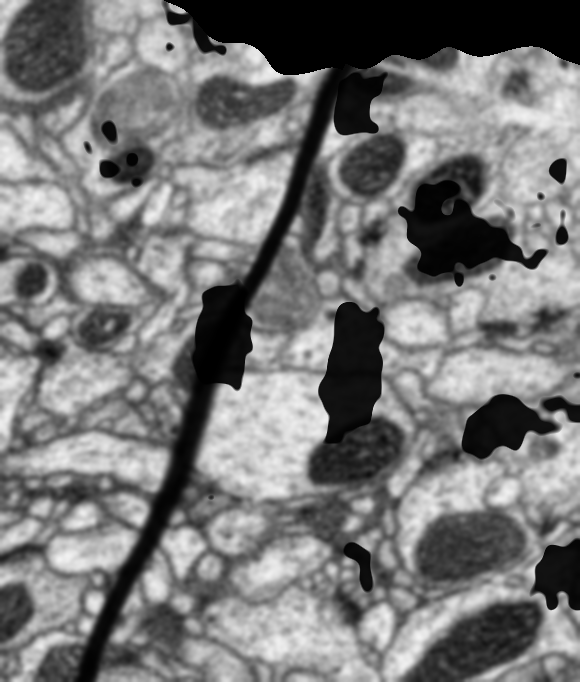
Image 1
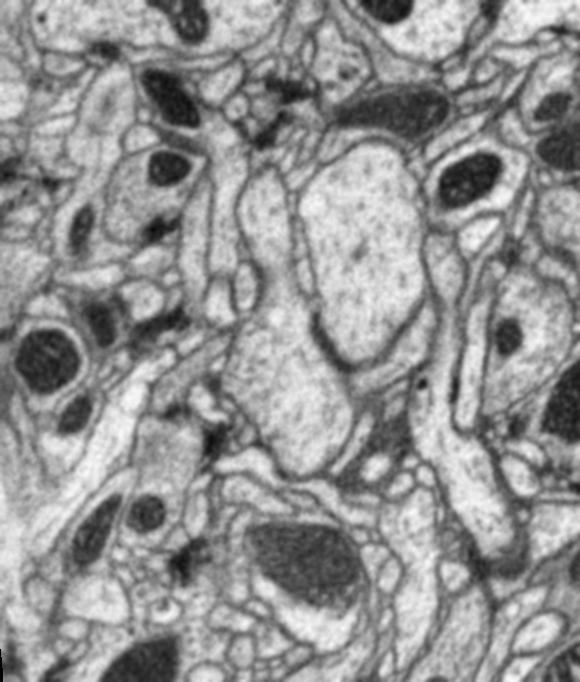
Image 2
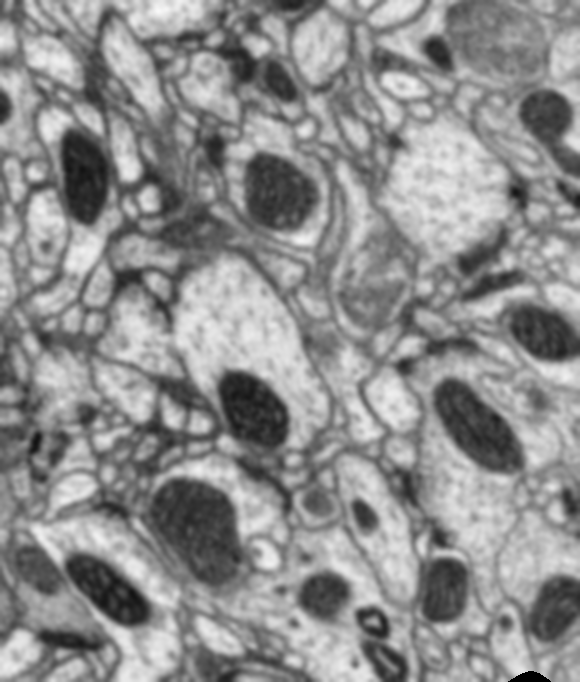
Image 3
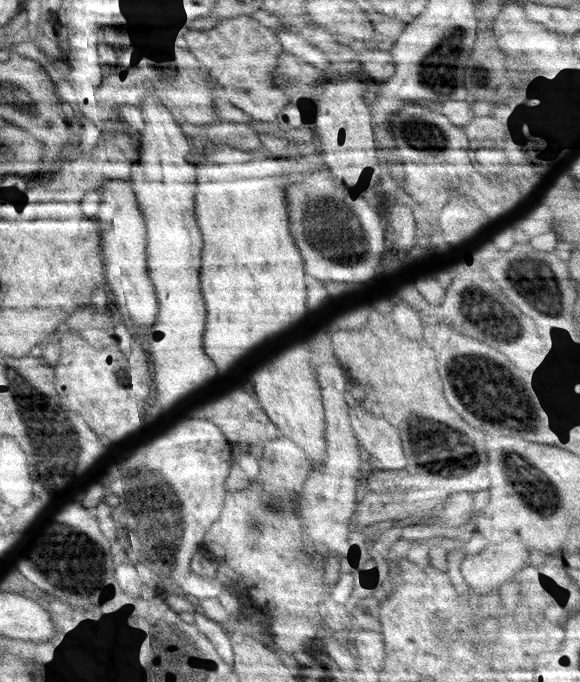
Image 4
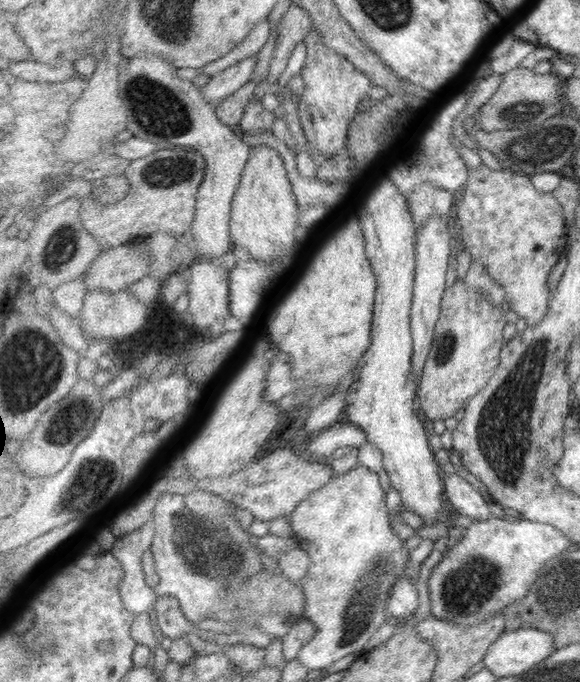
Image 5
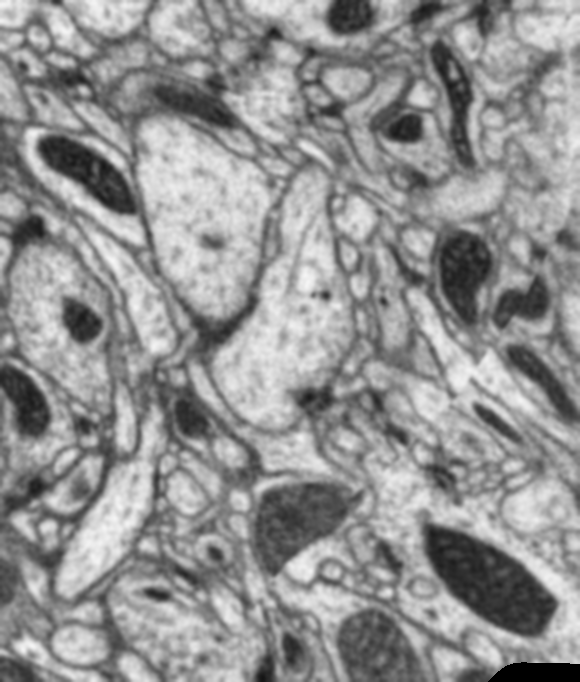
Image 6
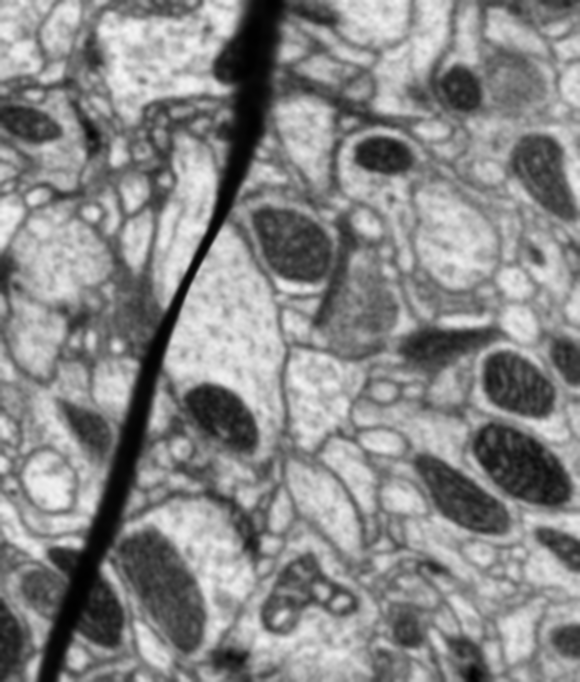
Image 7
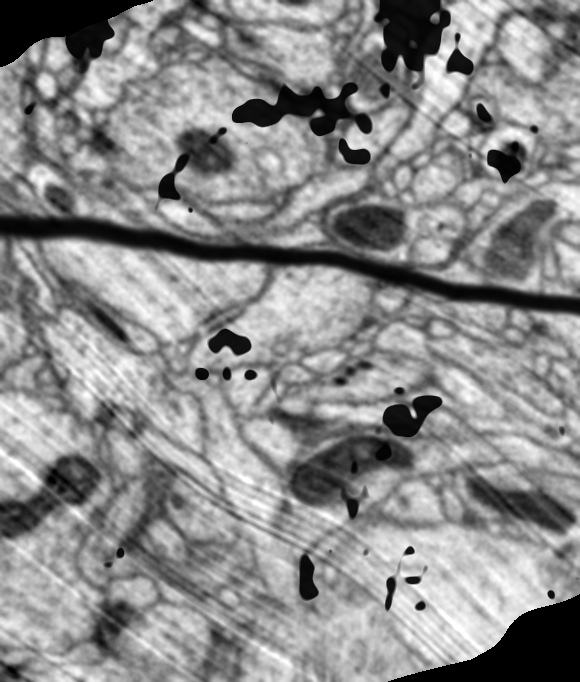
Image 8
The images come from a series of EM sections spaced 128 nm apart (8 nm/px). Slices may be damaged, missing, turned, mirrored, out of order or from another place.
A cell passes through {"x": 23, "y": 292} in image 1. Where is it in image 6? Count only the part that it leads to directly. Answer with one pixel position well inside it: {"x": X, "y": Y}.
{"x": 349, "y": 83}

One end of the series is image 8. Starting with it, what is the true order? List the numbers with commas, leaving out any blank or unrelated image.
8, 6, 2, 5, 4, 7, 1, 3

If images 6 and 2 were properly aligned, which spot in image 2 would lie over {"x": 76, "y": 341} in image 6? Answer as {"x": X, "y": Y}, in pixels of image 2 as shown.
{"x": 517, "y": 339}

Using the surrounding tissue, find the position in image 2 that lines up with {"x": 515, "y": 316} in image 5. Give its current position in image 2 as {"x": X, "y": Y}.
{"x": 579, "y": 316}

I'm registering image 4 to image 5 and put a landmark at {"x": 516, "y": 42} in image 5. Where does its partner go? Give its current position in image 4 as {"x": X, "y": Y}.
{"x": 31, "y": 28}

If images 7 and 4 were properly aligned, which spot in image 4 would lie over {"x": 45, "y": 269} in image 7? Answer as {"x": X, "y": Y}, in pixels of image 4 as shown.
{"x": 31, "y": 272}

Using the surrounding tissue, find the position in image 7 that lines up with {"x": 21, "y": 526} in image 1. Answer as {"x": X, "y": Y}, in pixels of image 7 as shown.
{"x": 111, "y": 121}

